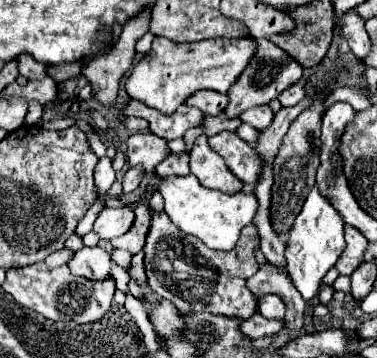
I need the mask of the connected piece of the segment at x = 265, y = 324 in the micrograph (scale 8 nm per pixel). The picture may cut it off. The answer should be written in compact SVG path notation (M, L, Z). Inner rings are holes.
M254 314L252 318L244 320L244 322L240 324L240 330L242 330L242 334L244 334L246 338L256 340L256 338L262 338L262 336L272 336L272 334L276 334L276 332L282 328L282 324L284 324L284 322L266 320L262 318L260 314Z

